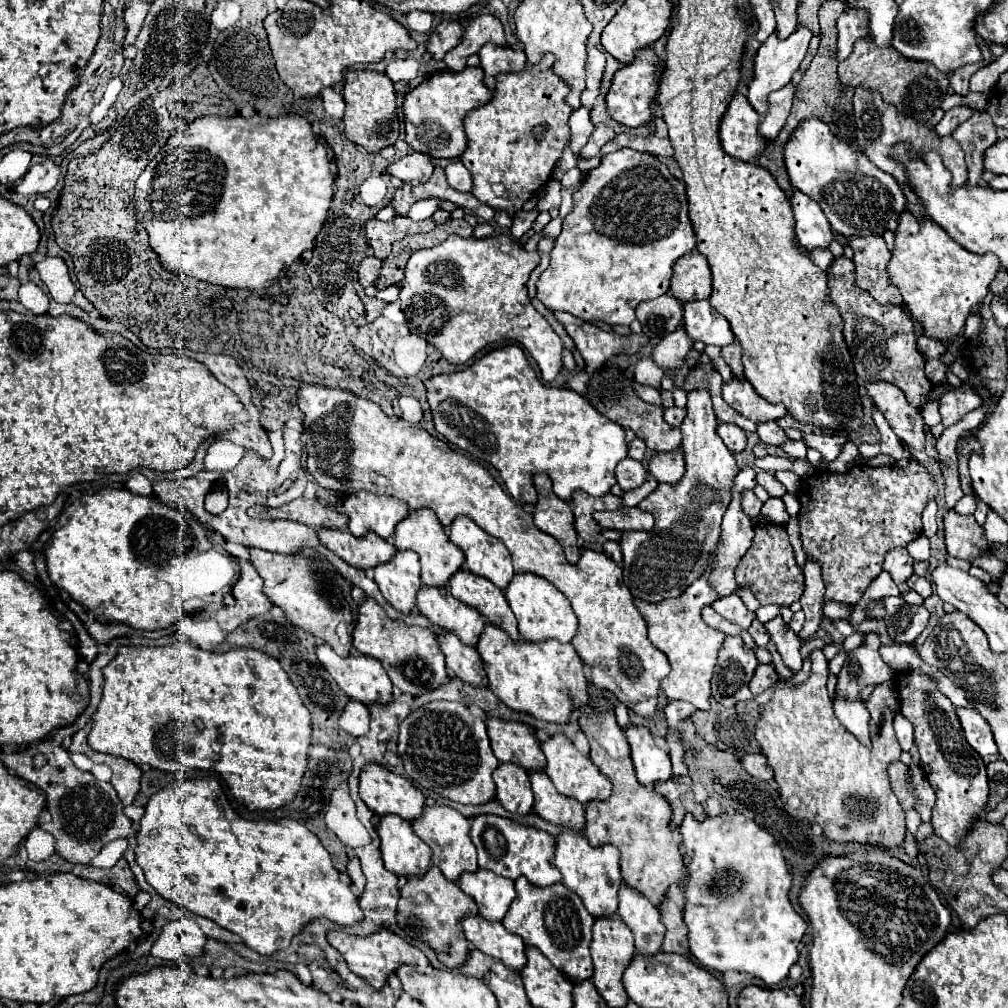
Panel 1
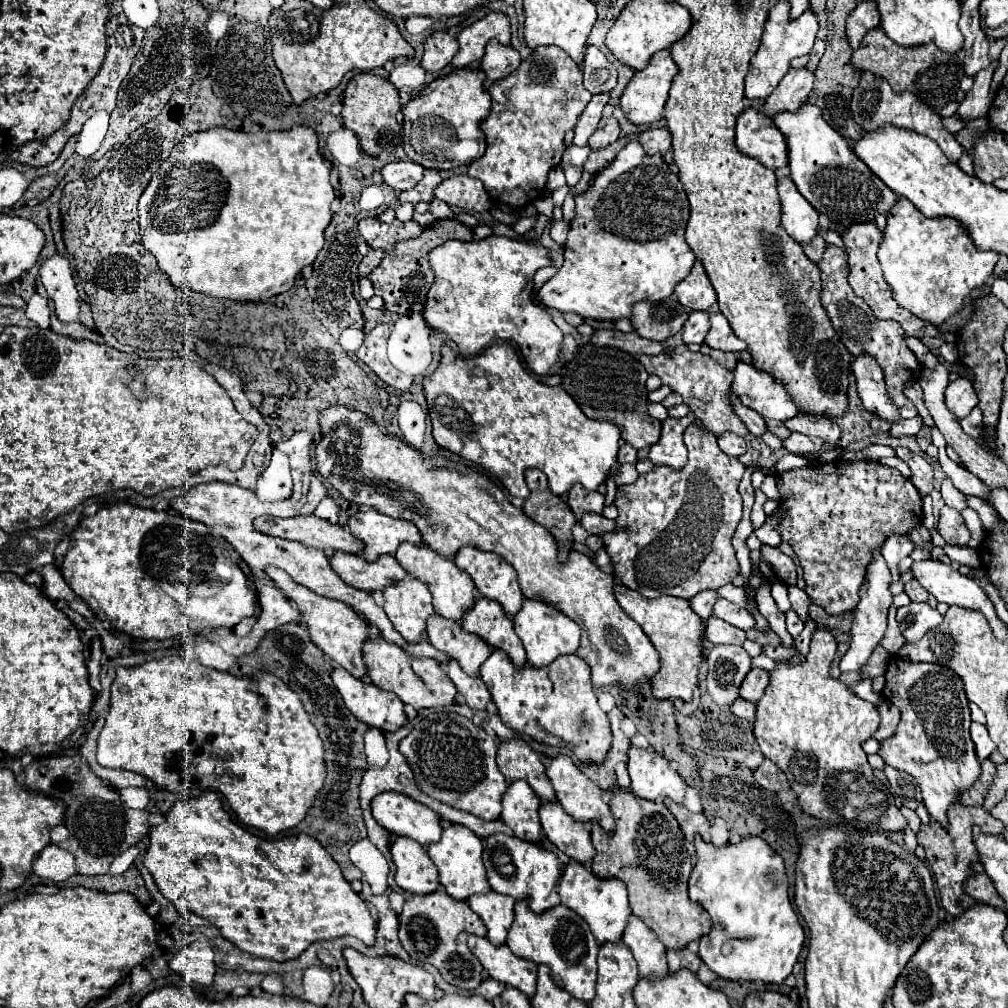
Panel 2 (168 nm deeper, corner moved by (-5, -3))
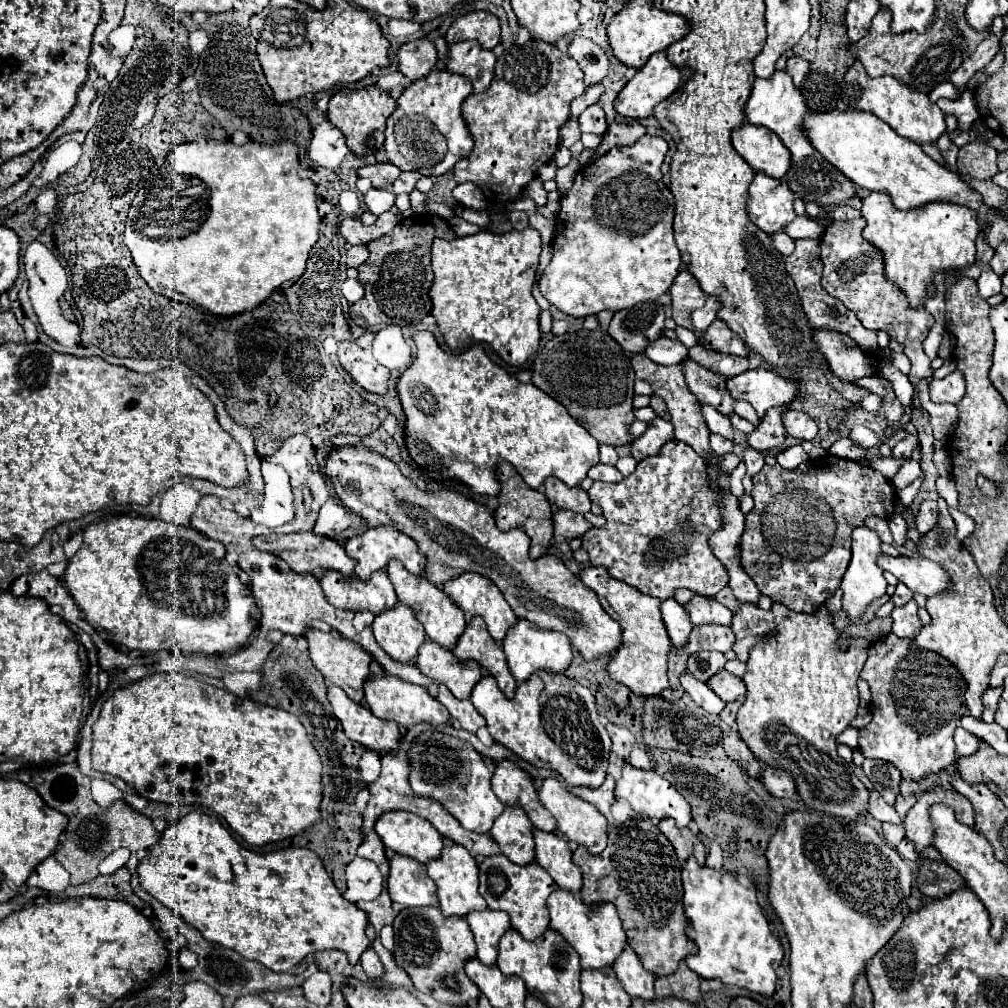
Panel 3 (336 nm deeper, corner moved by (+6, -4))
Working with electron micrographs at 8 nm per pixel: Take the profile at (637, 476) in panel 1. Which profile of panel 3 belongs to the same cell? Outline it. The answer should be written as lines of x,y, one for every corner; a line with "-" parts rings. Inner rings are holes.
596,464
588,470
588,478
592,480
602,480
602,482
620,482
624,476
620,474
620,470
616,466
608,466
608,464

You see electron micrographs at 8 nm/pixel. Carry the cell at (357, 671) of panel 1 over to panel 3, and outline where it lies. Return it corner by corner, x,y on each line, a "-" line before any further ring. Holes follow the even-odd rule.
338,686
328,688
328,700
350,740
362,744
366,750
378,752
380,756
398,752
400,730
396,722
376,718
368,708
352,702

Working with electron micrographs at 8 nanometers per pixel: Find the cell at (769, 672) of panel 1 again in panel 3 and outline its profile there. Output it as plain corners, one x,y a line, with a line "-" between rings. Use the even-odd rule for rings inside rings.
720,670
716,672
716,676
712,676
712,680
706,682
708,688
718,694
724,702
734,702
734,700
740,700
744,702
744,696
746,696
746,686
742,682
742,678
736,678
732,674
728,674
726,670

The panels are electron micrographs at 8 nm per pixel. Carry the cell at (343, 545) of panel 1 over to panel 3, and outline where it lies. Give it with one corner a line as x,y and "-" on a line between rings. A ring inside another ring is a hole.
328,570
320,580
324,596
340,610
350,612
372,612
374,616
382,614
396,606
394,586
384,570
372,574
364,584
358,578
344,578
342,574

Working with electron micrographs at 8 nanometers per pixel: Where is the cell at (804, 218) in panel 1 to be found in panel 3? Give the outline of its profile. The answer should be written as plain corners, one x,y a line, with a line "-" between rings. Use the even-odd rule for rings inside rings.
758,172
748,188
748,218
764,232
782,232
782,228
796,218
794,214
794,192
788,188
788,184
784,180
776,180
766,176
764,172

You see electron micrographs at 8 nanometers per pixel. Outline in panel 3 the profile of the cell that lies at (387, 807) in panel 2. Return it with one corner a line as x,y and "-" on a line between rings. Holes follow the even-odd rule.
392,810
382,814
376,822
376,832
386,848
414,858
420,864
440,858
444,848
444,838
438,830
428,820
414,816
412,812

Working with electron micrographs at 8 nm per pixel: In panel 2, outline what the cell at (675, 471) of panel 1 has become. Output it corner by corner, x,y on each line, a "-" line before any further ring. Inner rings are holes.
687,413
683,419
667,417
663,421
661,439
649,451
649,459
655,465
667,465
673,471
679,471
683,465
687,465
687,449
683,443
683,433
685,433
687,425
693,423
693,419
695,419
695,415

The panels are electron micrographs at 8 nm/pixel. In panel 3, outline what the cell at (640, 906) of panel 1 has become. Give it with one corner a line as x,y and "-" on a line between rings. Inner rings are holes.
630,946
624,948
624,952
618,956
612,968
630,998
640,998
644,1002
652,1002
656,998
654,996
654,976
644,970
636,952

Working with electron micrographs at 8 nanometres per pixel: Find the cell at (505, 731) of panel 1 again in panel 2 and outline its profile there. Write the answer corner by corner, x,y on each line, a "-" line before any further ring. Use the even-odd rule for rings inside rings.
523,739
501,741
497,749
497,765
509,781
525,779
543,801
555,799
555,791
551,787
551,781
547,779
545,765
541,763
539,755
531,749
527,741

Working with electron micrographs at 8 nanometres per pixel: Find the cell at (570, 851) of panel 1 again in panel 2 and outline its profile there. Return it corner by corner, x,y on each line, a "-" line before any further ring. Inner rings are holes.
571,859
567,867
563,869
563,877
559,883
559,895
561,895
563,905
571,907
587,921
599,945
621,939
623,929
627,925
627,917
631,913
631,907
627,901
627,887
625,883
621,883
621,879
599,879
591,871
589,863
579,863

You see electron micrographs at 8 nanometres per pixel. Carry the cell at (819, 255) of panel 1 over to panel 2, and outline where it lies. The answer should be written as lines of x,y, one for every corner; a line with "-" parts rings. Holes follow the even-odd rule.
817,237
817,239
813,239
811,243
803,245
803,251
805,251
805,255
807,255
813,263
819,263
819,259
823,259
825,247
827,247
825,239
823,239
823,237

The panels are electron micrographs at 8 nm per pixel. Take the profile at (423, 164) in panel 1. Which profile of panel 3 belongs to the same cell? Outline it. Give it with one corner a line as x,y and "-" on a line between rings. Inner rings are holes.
386,162
386,164
372,164
372,166
358,168
358,176
370,178
374,188
390,188
392,182
400,176
400,168
396,168
390,162

